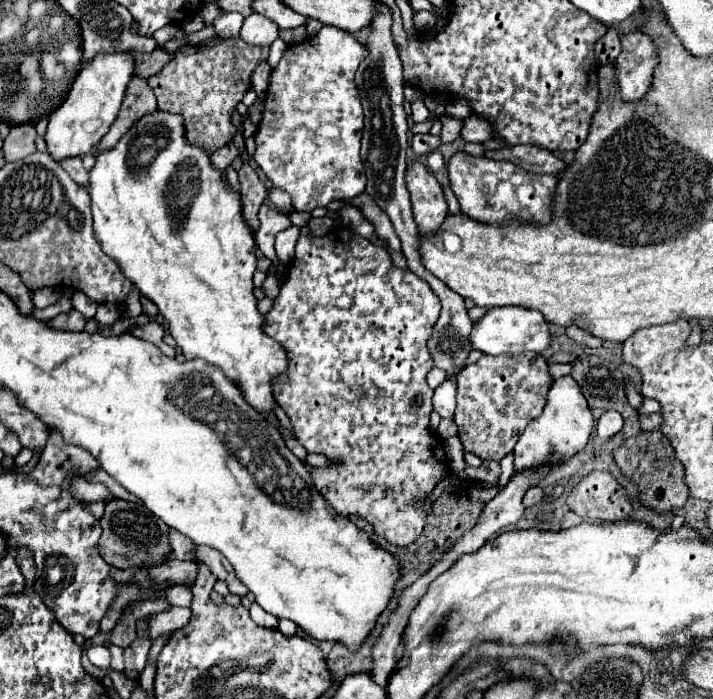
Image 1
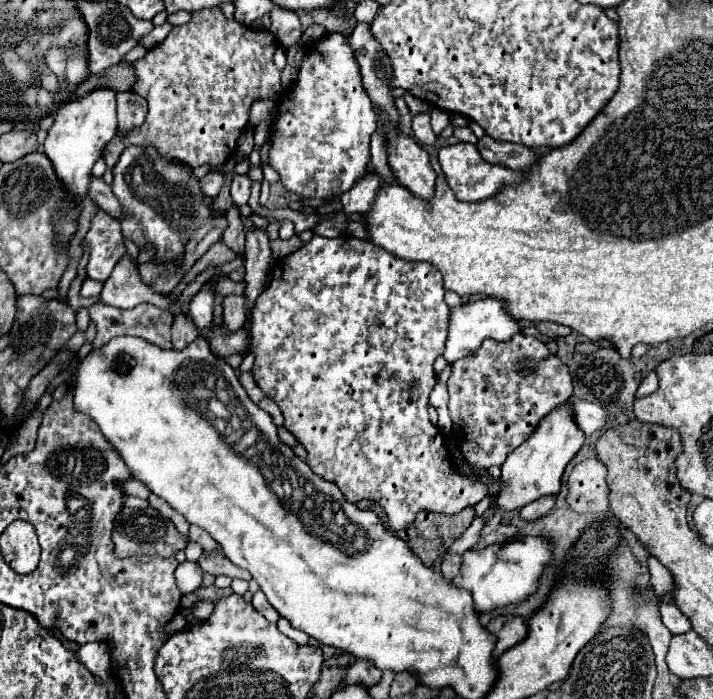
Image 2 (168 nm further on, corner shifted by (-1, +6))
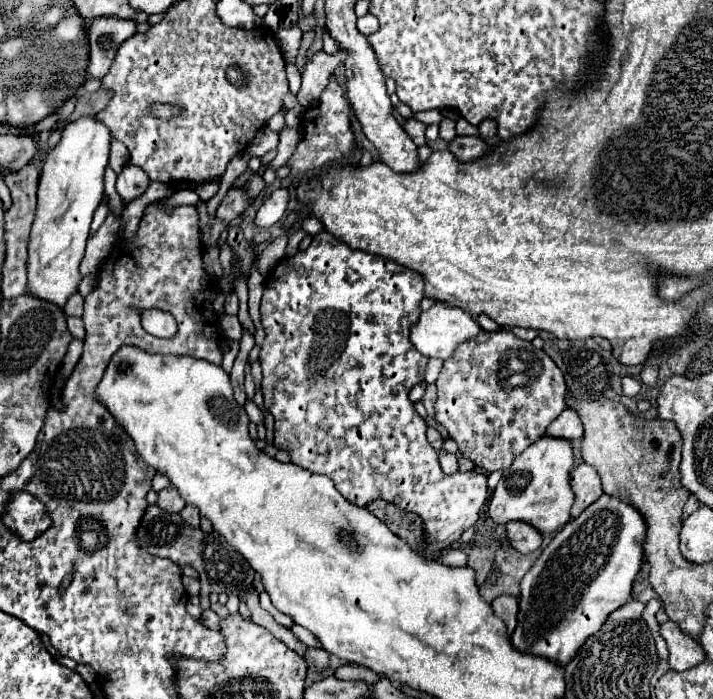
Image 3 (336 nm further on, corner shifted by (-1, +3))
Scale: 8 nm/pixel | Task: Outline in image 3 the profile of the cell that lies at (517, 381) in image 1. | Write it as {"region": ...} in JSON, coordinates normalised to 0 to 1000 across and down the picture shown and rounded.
{"region":[[[677,474],[672,482],[644,494],[638,511],[624,516],[610,551],[616,557],[616,568],[610,577],[610,602],[627,614],[633,628],[638,628],[647,651],[663,660],[666,668],[680,677],[708,674],[717,660],[731,651],[745,634],[750,634],[762,622],[767,608],[795,582],[795,551],[790,531],[764,502],[750,499],[748,491],[722,482],[717,474]]]}

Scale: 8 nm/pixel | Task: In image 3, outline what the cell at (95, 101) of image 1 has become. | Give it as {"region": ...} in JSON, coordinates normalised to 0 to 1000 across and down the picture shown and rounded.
{"region":[[[111,167],[108,173],[91,179],[91,185],[86,187],[86,202],[66,219],[60,236],[55,273],[52,273],[52,305],[41,345],[41,408],[43,408],[43,422],[80,433],[83,439],[91,436],[94,425],[102,422],[114,405],[111,373],[116,371],[119,362],[119,348],[125,339],[125,322],[130,305],[144,282],[144,245],[150,239],[153,205],[156,205],[156,190],[150,179],[133,173],[133,167]]]}

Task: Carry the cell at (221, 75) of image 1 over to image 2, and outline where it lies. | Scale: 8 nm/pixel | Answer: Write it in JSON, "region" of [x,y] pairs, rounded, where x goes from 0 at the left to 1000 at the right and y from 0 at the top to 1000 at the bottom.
{"region":[[[304,9],[268,17],[262,34],[245,37],[226,63],[209,69],[201,83],[187,89],[192,114],[184,123],[184,132],[209,146],[209,163],[201,180],[167,189],[175,209],[215,209],[237,232],[262,235],[268,240],[290,235],[302,243],[332,215],[332,200],[349,175],[352,149],[360,143],[391,140],[391,132],[397,129],[394,103],[383,92],[388,66],[388,54],[377,43],[338,37],[327,26],[318,26]]]}

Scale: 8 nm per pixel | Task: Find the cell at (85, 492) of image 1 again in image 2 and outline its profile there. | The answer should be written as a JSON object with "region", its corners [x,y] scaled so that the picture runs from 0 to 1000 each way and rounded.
{"region":[[[192,684],[181,687],[181,690],[173,695],[173,701],[178,704],[178,710],[195,710],[195,712],[209,712],[209,707],[212,707],[212,701],[206,698],[206,692],[198,690],[198,687],[192,687]]]}

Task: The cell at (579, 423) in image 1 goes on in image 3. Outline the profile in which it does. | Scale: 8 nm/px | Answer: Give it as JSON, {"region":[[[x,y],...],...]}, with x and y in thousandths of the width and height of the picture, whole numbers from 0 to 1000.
{"region":[[[756,625],[734,651],[722,654],[714,671],[705,674],[705,682],[686,717],[686,740],[694,748],[714,745],[739,745],[753,754],[759,763],[773,763],[792,751],[801,737],[804,702],[798,694],[798,674],[804,668],[804,637],[787,625]]]}

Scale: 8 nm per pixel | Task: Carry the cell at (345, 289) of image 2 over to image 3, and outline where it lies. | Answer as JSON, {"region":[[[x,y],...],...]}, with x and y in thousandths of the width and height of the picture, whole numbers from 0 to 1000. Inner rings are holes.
{"region":[[[453,330],[445,333],[436,345],[436,351],[428,359],[419,359],[411,368],[400,368],[397,373],[391,373],[391,379],[377,391],[374,402],[372,402],[372,419],[366,428],[366,465],[372,471],[372,491],[366,496],[363,505],[363,519],[369,528],[369,574],[372,574],[372,585],[377,585],[377,591],[386,599],[386,628],[383,637],[405,645],[408,648],[408,660],[425,671],[433,671],[436,677],[450,677],[459,680],[473,702],[495,722],[512,725],[518,717],[523,714],[540,714],[551,722],[557,722],[560,728],[568,731],[579,731],[585,734],[593,748],[596,748],[596,771],[602,777],[602,783],[607,788],[613,788],[613,794],[621,785],[630,785],[635,774],[641,774],[647,768],[647,763],[655,754],[663,754],[672,742],[672,731],[680,722],[683,711],[686,711],[686,697],[683,697],[683,682],[677,677],[661,674],[661,677],[638,677],[638,680],[624,680],[619,674],[616,665],[616,648],[604,639],[604,634],[599,631],[599,605],[593,597],[588,597],[588,591],[582,588],[579,577],[574,574],[574,559],[590,548],[596,542],[596,522],[602,516],[602,511],[596,511],[593,505],[588,505],[579,491],[576,491],[576,471],[585,465],[588,451],[590,451],[590,428],[596,425],[596,402],[585,388],[576,388],[548,371],[537,371],[532,365],[520,365],[512,359],[501,359],[492,356],[489,351],[484,351],[481,345],[470,342],[464,333]],[[433,574],[450,574],[459,582],[459,597],[445,608],[436,611],[428,605],[428,582]]]}

